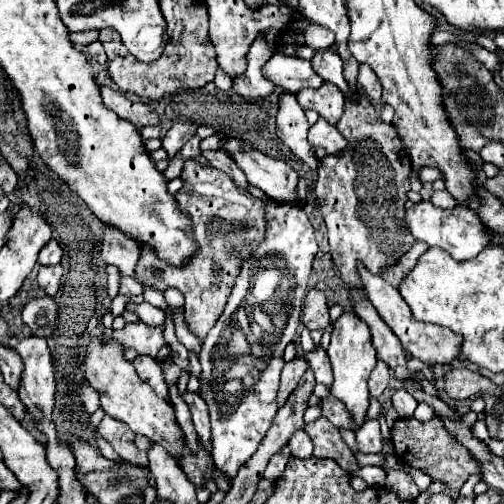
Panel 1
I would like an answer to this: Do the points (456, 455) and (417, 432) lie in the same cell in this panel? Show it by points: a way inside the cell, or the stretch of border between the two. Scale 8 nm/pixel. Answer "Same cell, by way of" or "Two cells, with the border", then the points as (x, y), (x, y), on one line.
Same cell, by way of (435, 450)

